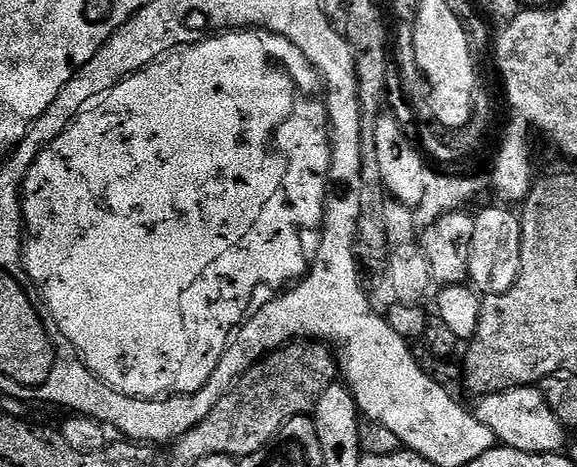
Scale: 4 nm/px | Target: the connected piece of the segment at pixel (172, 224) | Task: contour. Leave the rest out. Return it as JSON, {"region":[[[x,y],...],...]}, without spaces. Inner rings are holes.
{"region":[[[223,31],[217,35],[207,36],[194,45],[184,45],[182,48],[166,54],[159,61],[152,62],[152,64],[146,69],[139,71],[139,73],[126,77],[93,107],[83,109],[78,114],[78,118],[36,159],[36,163],[32,163],[28,175],[22,180],[22,219],[24,222],[22,263],[26,267],[26,275],[30,278],[32,284],[37,287],[38,292],[42,294],[46,311],[50,314],[50,319],[53,321],[55,329],[58,330],[65,341],[72,343],[72,347],[78,352],[78,356],[81,357],[86,368],[94,372],[105,385],[112,387],[116,391],[120,391],[125,397],[139,397],[145,401],[153,401],[171,395],[200,391],[200,387],[204,387],[204,383],[208,383],[212,371],[216,371],[216,367],[224,355],[226,346],[230,344],[232,334],[243,324],[244,318],[251,308],[250,300],[253,299],[254,292],[261,285],[289,286],[291,283],[305,277],[308,272],[308,260],[306,261],[306,249],[302,246],[301,229],[317,230],[321,226],[322,218],[326,216],[326,195],[328,192],[328,178],[330,176],[330,150],[332,146],[325,128],[313,129],[310,126],[309,119],[304,114],[292,114],[296,103],[294,81],[284,70],[277,69],[276,66],[269,65],[266,62],[266,45],[258,37],[261,36],[254,31]],[[294,128],[298,128],[302,132],[302,149],[290,149],[290,145],[294,145],[298,141],[297,135],[294,134]]]}

